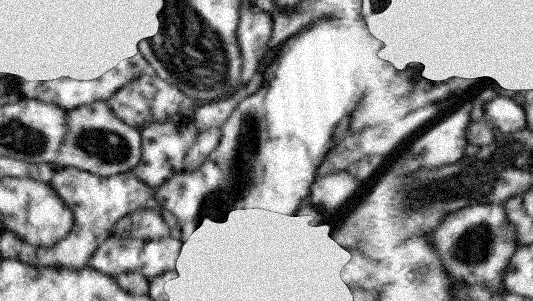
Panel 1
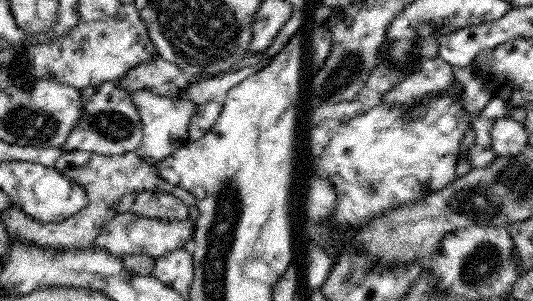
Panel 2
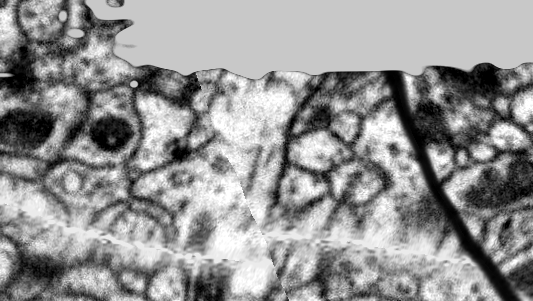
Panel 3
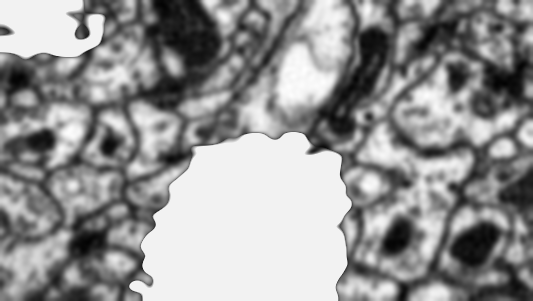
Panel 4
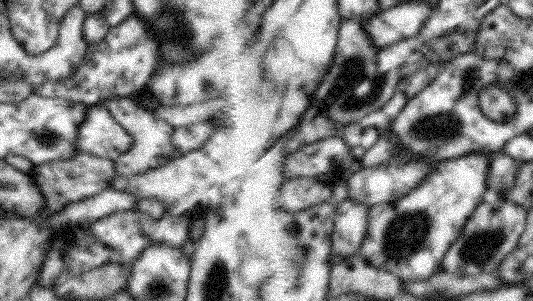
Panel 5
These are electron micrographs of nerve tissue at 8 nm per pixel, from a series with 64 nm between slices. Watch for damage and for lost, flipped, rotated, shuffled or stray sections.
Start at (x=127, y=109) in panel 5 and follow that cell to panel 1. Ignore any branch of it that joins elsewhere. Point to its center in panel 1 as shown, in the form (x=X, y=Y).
(x=166, y=150)

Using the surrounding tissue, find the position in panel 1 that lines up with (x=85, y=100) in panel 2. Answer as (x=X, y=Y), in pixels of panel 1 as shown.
(x=83, y=118)

